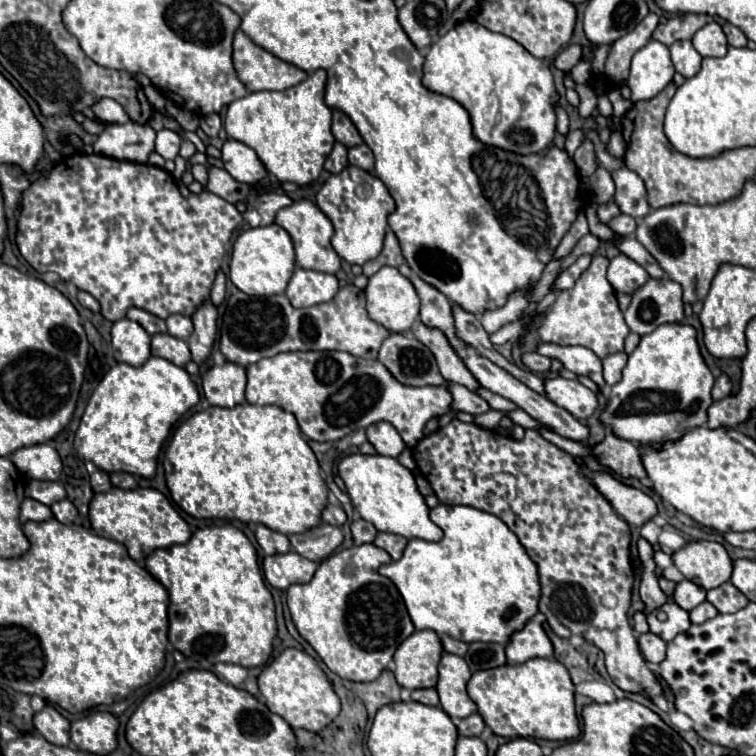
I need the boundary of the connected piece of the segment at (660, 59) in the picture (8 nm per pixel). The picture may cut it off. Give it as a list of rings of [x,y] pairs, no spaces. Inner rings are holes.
[[[650,40],[632,56],[628,78],[628,86],[632,90],[630,100],[650,100],[650,96],[662,92],[662,88],[672,80],[672,76],[674,66],[670,60],[668,46],[658,40]]]

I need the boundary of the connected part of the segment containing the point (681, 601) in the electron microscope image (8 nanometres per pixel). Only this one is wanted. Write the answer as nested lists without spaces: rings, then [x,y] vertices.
[[[682,580],[682,582],[676,582],[672,600],[680,608],[684,608],[684,610],[690,612],[698,604],[702,604],[702,600],[706,600],[706,590],[702,586],[698,586],[698,584],[694,584],[692,580]]]

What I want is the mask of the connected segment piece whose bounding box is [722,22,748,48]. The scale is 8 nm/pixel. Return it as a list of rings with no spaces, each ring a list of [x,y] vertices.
[[[724,22],[724,24],[722,24],[722,30],[724,30],[730,46],[738,46],[738,48],[746,46],[748,40],[746,40],[746,36],[744,36],[744,32],[742,32],[740,28],[736,28],[736,26],[730,24],[730,22]]]

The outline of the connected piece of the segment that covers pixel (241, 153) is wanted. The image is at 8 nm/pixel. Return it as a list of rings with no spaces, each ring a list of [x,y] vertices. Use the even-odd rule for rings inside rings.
[[[238,140],[224,142],[222,162],[230,176],[244,184],[256,184],[268,176],[268,170],[260,162],[256,152]]]

